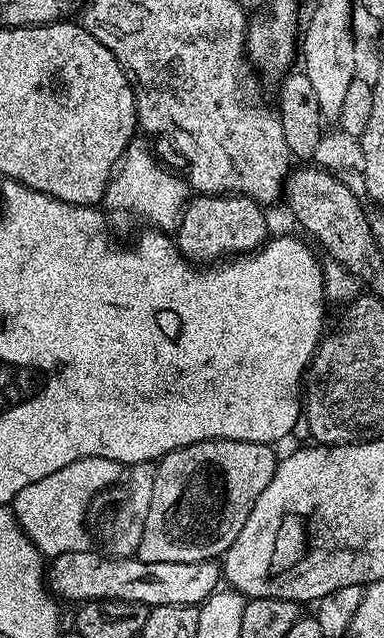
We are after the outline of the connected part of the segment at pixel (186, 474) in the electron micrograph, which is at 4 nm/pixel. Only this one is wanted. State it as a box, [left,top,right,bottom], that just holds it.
[136,440,280,564]

